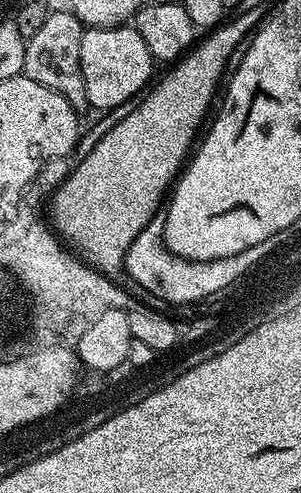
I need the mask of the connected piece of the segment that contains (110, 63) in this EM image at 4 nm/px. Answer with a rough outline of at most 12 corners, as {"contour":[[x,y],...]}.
{"contour":[[131,24],[85,28],[93,110],[139,98],[154,58]]}

